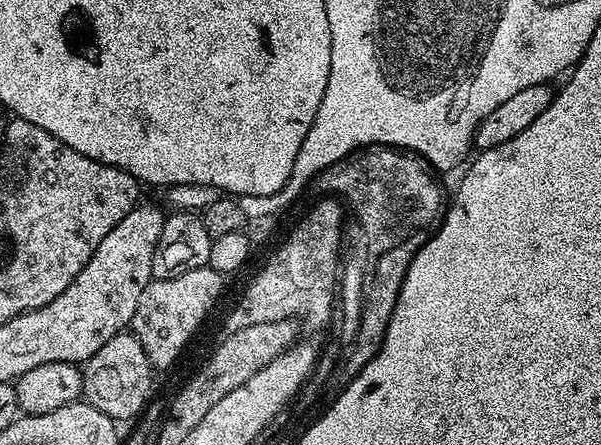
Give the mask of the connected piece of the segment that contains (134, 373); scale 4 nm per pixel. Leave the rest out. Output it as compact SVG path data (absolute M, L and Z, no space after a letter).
M132 332L114 333L111 339L103 343L103 347L95 351L95 355L91 355L84 362L81 375L83 400L91 407L103 411L103 415L113 418L114 422L122 423L121 421L131 420L141 408L148 406L151 401L146 396L149 374L145 358L147 355L139 339L134 337Z

